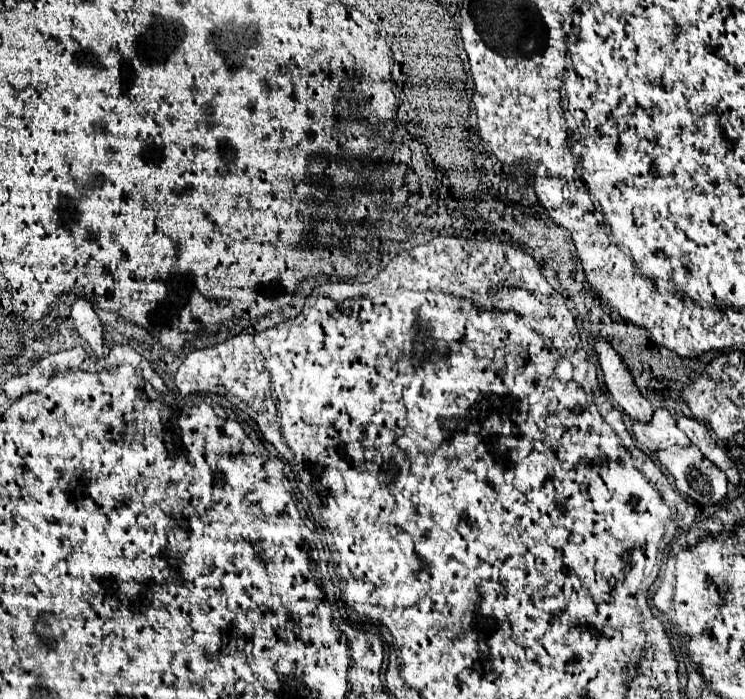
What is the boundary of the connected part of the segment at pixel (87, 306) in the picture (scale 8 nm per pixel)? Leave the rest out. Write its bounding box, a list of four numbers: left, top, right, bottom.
[71,301,105,357]

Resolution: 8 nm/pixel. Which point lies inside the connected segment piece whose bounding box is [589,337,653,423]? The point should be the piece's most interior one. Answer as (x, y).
(617, 378)

